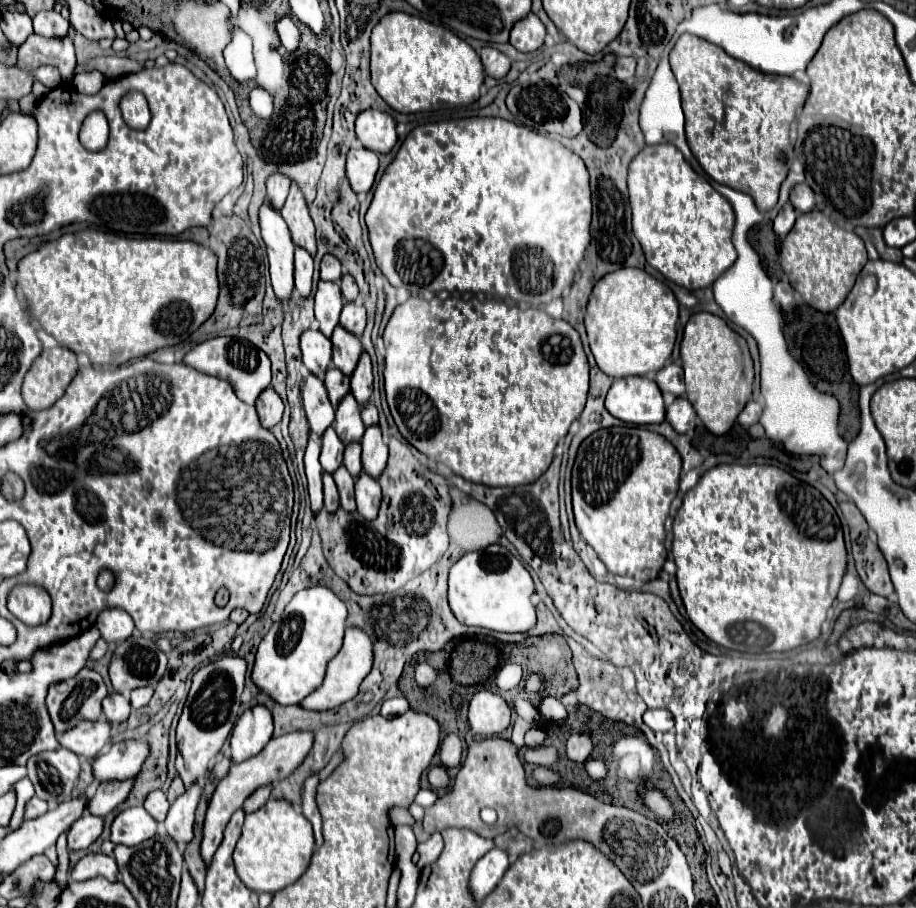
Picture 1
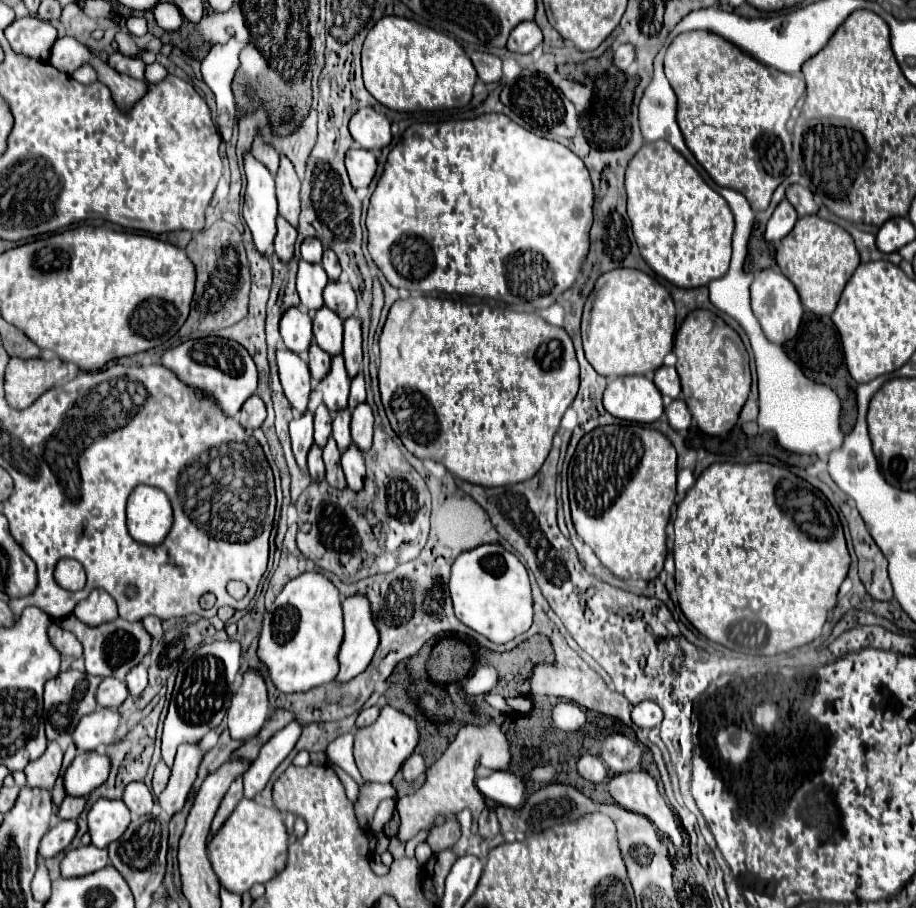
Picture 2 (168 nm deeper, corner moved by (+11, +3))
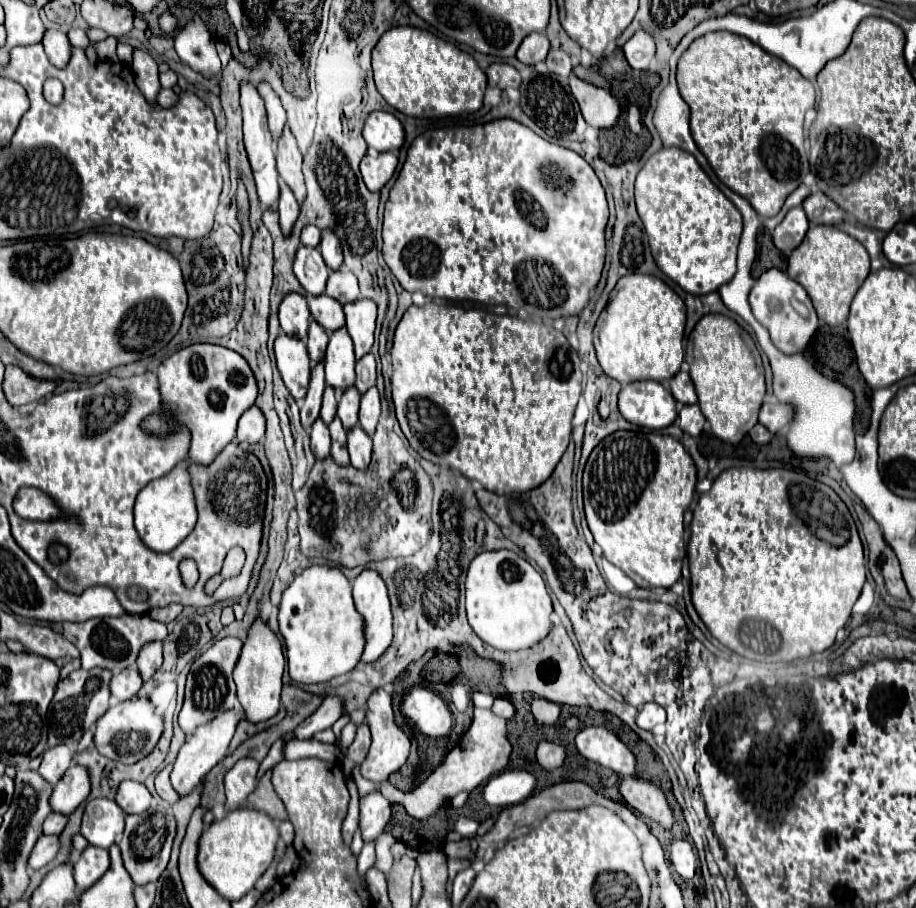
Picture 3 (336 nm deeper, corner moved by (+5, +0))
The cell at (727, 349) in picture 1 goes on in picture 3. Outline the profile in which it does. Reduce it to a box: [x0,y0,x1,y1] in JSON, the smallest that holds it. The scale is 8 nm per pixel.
[685,313,767,445]

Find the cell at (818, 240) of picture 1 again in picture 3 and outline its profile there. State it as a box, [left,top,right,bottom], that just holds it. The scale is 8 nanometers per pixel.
[787,225,869,325]

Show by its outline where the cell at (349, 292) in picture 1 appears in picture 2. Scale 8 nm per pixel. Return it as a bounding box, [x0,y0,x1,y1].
[321,250,341,280]

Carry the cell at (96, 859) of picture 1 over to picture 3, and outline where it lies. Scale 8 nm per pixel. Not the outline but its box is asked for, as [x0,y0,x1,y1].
[73,845,109,891]

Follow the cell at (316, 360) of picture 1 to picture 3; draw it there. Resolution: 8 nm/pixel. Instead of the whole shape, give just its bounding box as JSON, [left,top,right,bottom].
[279,293,309,339]

